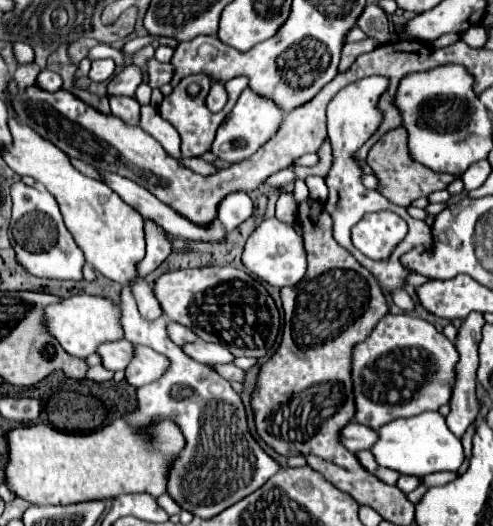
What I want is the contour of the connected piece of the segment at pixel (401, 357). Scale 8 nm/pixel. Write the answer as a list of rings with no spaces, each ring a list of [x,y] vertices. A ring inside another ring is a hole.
[[[408,313],[384,315],[384,319],[380,319],[380,323],[372,329],[372,335],[368,335],[368,339],[360,341],[356,349],[352,349],[352,393],[356,399],[356,415],[352,417],[352,423],[364,423],[376,431],[392,419],[412,417],[420,411],[436,411],[440,405],[450,401],[456,361],[458,353],[454,343],[436,331],[432,323]]]

